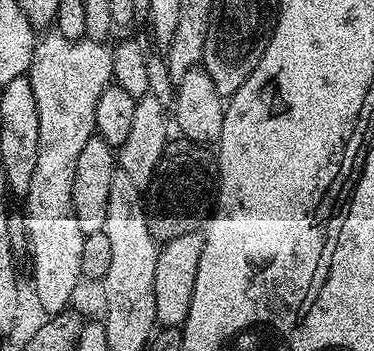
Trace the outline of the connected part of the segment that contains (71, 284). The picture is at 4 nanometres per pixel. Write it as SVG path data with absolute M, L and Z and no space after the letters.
M47 33L38 40L32 54L32 65L29 78L33 95L37 101L38 128L40 130L39 148L37 149L37 165L34 166L32 181L25 198L27 215L25 214L25 230L29 256L31 255L30 282L34 284L38 300L50 313L68 310L71 298L75 295L79 283L83 279L81 273L81 245L83 234L81 225L77 225L77 213L73 213L73 169L77 169L77 157L85 141L95 135L95 114L97 113L97 97L106 87L112 86L113 57L112 48L107 43L95 43L89 38L77 41L66 40L56 33Z

